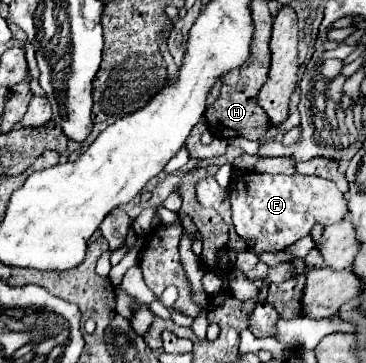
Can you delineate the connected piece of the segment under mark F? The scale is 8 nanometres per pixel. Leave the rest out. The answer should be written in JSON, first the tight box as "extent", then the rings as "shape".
{"extent":[230,172,348,256],"shape":[[[246,172],[230,184],[232,222],[236,234],[246,240],[248,248],[260,256],[262,252],[282,252],[302,236],[308,236],[316,222],[334,224],[348,214],[346,198],[336,182],[320,176],[272,176],[260,172]]]}

